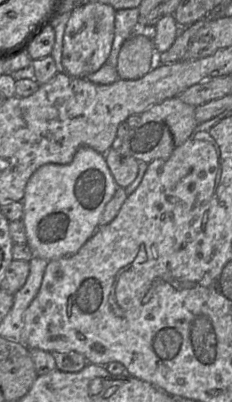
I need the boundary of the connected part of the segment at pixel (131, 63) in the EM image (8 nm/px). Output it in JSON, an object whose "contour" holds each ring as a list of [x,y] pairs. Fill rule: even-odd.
{"contour":[[[154,26],[142,27],[124,41],[116,66],[119,79],[139,79],[155,66],[157,53],[153,35]]]}

